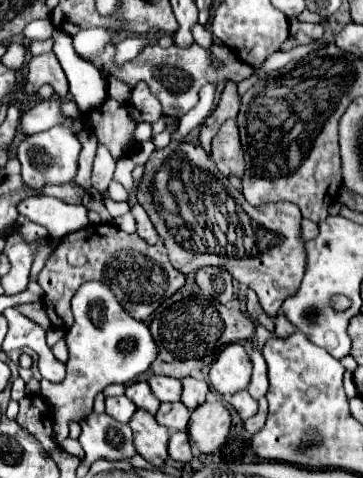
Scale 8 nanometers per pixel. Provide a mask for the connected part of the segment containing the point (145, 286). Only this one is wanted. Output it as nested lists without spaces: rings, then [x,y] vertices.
[[[90,223],[88,227],[62,237],[44,269],[36,277],[38,285],[44,289],[42,303],[54,329],[68,331],[72,327],[74,319],[70,311],[70,299],[82,283],[92,279],[104,279],[104,283],[112,287],[120,303],[124,303],[124,309],[134,319],[146,321],[162,305],[162,301],[172,297],[184,285],[186,275],[172,267],[162,243],[148,245],[136,233],[128,235],[116,225]]]

